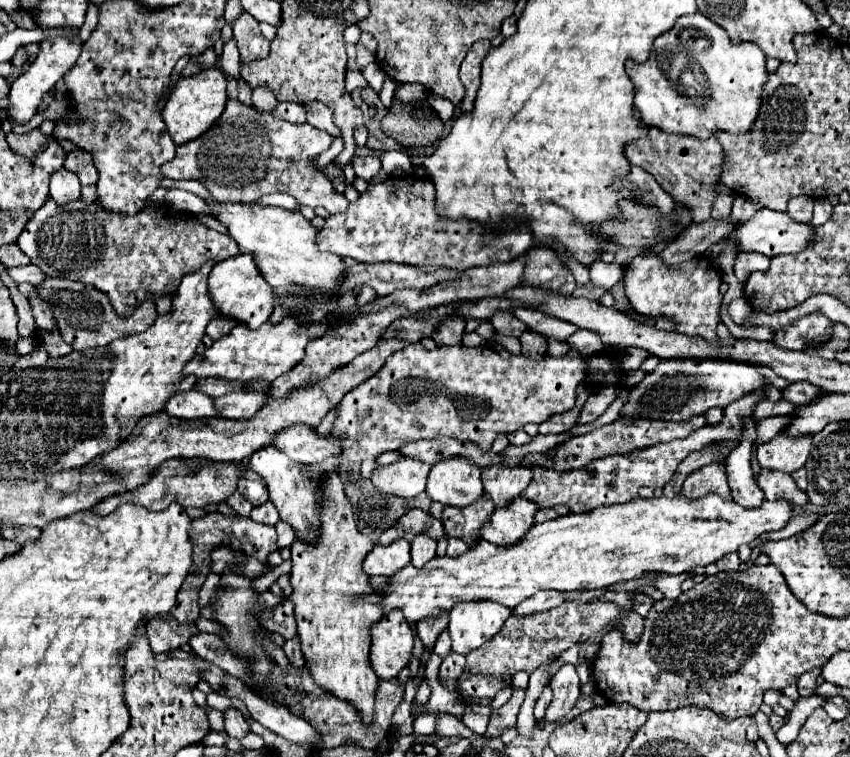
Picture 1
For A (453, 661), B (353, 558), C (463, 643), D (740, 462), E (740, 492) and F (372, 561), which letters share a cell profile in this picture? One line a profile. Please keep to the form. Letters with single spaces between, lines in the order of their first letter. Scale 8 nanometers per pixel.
A
B
C
D E
F

